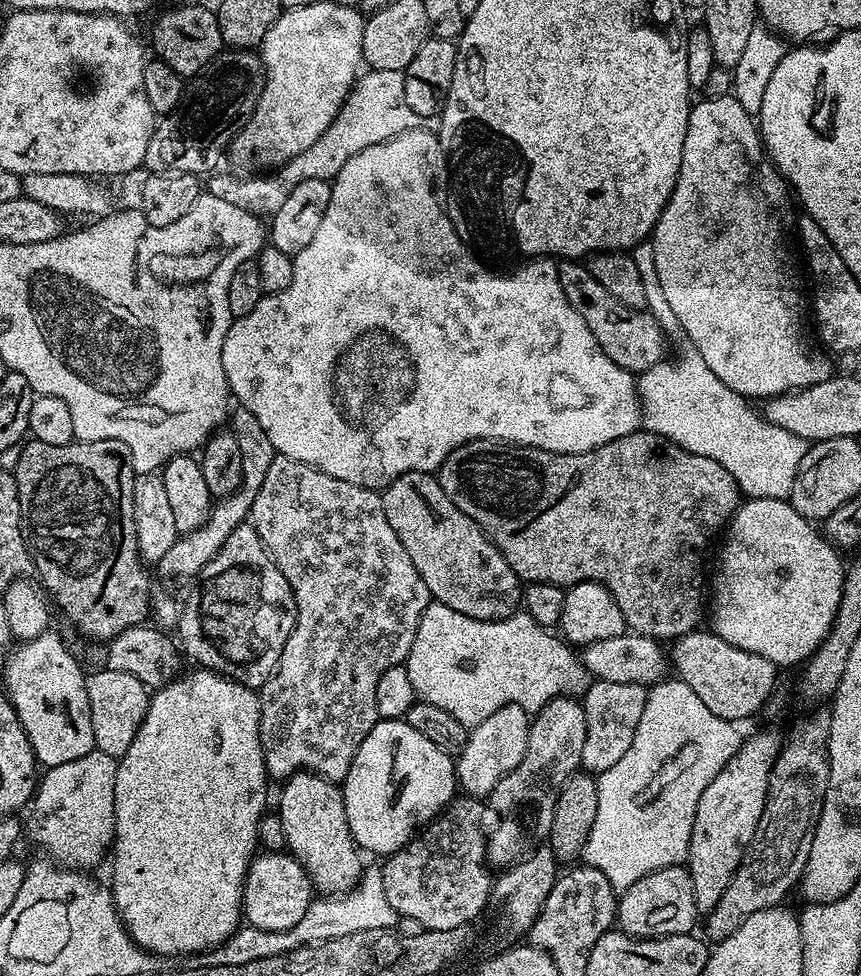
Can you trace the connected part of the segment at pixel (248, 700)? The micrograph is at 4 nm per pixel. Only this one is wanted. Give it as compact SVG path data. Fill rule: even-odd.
M195 670L196 672L185 671L183 674L177 675L171 682L155 689L151 693L148 701L148 709L146 710L146 718L142 718L142 726L138 730L138 734L134 734L134 742L130 742L130 750L126 750L126 754L119 757L116 765L116 777L114 778L114 814L116 815L116 834L114 837L114 851L110 856L110 864L112 860L112 880L110 879L110 887L112 897L116 903L117 910L120 911L120 920L124 927L127 928L132 941L139 948L144 948L147 952L151 952L154 956L167 958L167 956L188 956L207 952L217 948L224 941L232 937L232 933L237 931L242 924L242 905L244 902L244 879L248 873L248 867L252 864L253 853L257 851L258 841L258 822L266 815L264 803L268 800L268 788L264 783L269 783L270 777L268 769L264 766L264 751L260 745L260 697L253 689L247 688L245 684L239 684L237 680L230 680L227 676L221 676L220 673L211 670Z

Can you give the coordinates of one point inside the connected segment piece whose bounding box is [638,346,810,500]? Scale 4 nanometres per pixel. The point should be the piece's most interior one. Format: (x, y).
(682, 400)

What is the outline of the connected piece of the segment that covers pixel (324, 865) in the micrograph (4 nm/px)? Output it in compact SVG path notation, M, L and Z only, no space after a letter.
M296 772L283 781L280 792L278 814L282 818L282 830L286 830L287 851L296 857L296 861L306 870L312 880L313 889L320 894L343 894L349 888L355 888L362 875L360 864L361 849L356 847L356 839L350 834L346 822L344 793L339 783L325 780L314 772Z

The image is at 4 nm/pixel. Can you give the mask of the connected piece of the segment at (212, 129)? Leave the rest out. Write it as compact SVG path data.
M228 48L221 51L208 63L207 69L195 77L187 85L186 92L191 96L208 96L205 100L196 100L193 104L185 103L179 110L165 115L157 123L154 134L150 138L150 146L146 146L146 158L143 167L149 173L154 172L194 172L208 174L221 167L220 159L225 159L230 145L237 132L254 114L258 106L258 98L262 98L264 89L264 59L259 51L251 48Z

